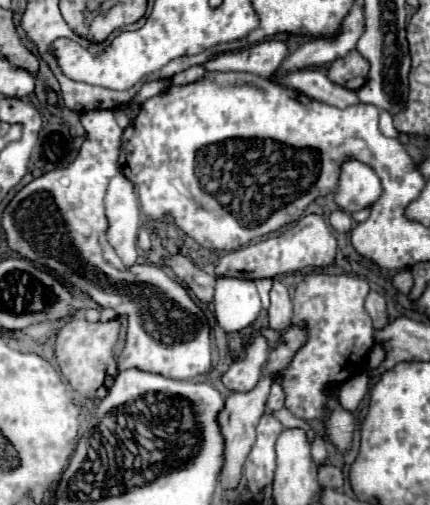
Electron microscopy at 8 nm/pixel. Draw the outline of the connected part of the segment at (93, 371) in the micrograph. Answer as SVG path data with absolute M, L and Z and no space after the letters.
M76 316L76 318L68 320L60 328L60 332L56 336L56 360L58 360L58 366L64 374L64 378L82 396L94 398L96 390L104 384L106 366L114 360L112 352L114 352L114 346L116 346L116 340L118 340L118 330L120 330L118 320L112 320L112 322L106 322L106 324L102 324L102 322L90 324L82 316Z

